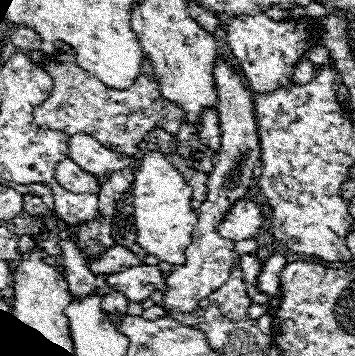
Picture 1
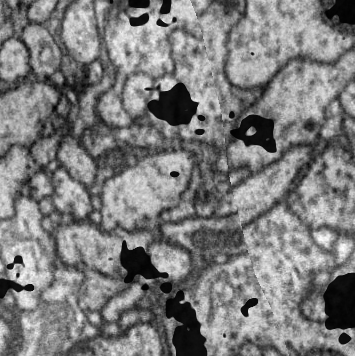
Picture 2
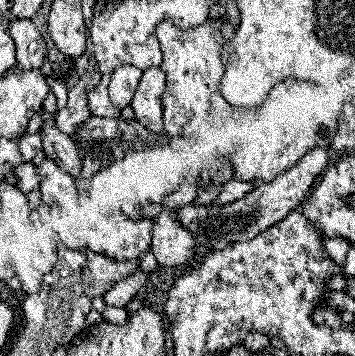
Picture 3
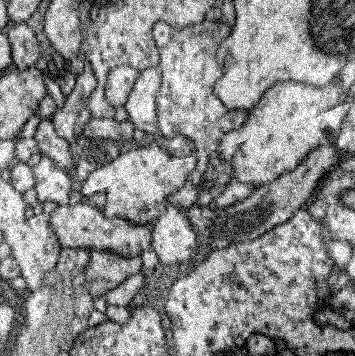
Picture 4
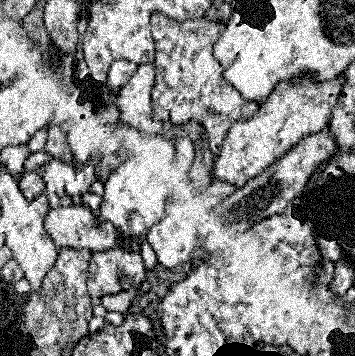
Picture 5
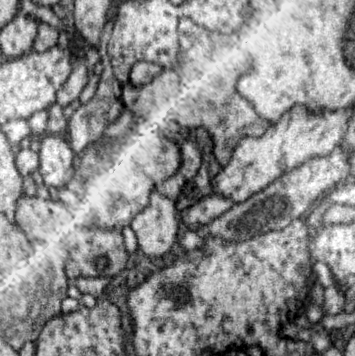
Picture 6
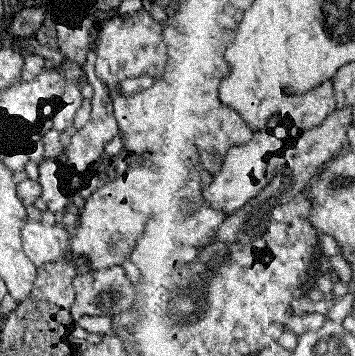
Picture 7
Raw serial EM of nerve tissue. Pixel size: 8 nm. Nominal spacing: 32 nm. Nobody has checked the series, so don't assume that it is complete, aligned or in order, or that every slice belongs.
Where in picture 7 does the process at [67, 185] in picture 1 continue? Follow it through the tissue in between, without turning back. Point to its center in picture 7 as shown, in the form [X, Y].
[131, 87]

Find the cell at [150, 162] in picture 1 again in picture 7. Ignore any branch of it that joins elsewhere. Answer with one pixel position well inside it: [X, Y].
[114, 218]

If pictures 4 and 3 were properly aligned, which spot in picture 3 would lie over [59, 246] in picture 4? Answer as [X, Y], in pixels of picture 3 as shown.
[54, 244]

